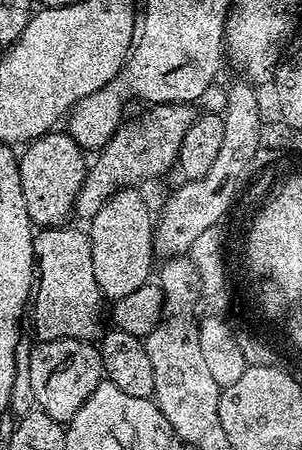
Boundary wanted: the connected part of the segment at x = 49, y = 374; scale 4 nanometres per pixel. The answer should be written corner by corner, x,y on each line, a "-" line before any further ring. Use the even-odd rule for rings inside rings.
81,340
35,342
31,347
29,367
30,385
33,387
33,400
36,407
44,410
49,416
53,416
53,420
64,424
70,422
73,416
77,416
77,408
81,408
81,404
89,400
89,396
93,394
93,388
97,388
97,384
105,378
99,347
95,342
82,342

